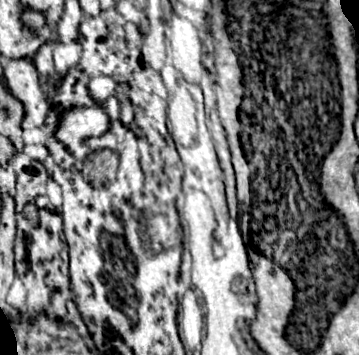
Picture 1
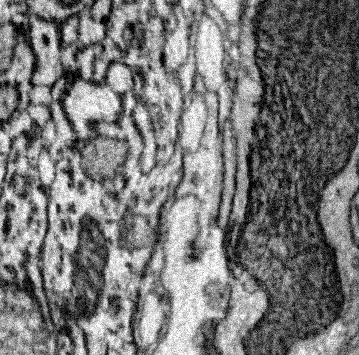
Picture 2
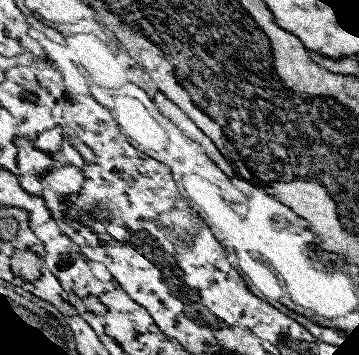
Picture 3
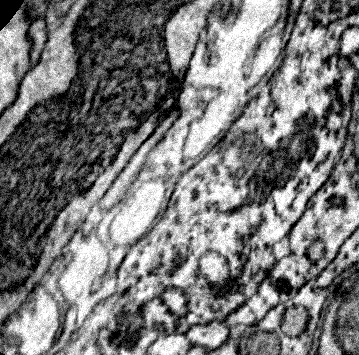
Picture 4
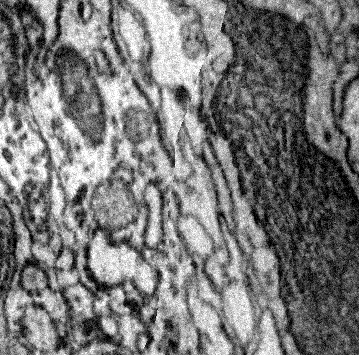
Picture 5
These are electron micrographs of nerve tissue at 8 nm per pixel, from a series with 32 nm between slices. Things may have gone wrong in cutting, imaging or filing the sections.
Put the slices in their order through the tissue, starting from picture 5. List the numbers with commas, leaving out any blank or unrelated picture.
5, 2, 1, 3, 4

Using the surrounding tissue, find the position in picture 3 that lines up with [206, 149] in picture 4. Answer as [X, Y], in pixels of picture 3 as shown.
[190, 196]

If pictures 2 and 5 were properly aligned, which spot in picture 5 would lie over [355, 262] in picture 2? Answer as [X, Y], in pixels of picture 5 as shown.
[331, 67]

